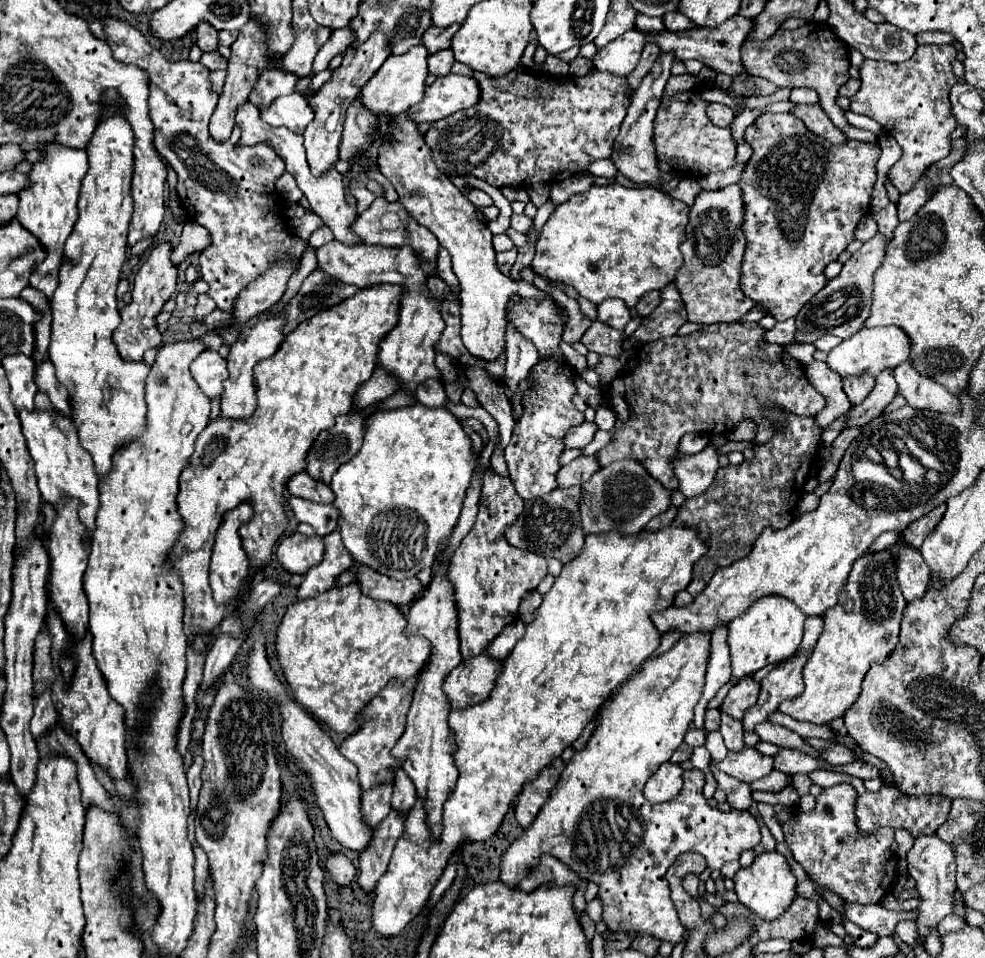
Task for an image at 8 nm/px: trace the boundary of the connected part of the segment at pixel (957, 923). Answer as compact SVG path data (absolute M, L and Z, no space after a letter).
M949 914L949 916L937 926L937 930L939 930L941 936L945 936L945 934L957 932L957 930L961 930L961 928L965 928L965 926L967 926L965 918L961 918L961 916L957 916L957 914Z

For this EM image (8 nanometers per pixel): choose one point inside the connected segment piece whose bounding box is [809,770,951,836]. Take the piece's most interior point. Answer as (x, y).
(919, 814)

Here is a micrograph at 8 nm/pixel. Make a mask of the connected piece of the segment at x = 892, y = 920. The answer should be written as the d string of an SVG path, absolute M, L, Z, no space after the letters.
M843 900L843 908L847 920L855 922L857 926L869 932L875 932L877 936L891 936L899 920L915 920L917 916L917 912L889 912L879 904L865 906L865 904L851 904L845 900Z

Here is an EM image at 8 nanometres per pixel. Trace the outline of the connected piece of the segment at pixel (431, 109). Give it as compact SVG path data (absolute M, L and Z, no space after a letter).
M447 74L437 78L419 104L413 104L407 114L415 122L437 122L457 110L465 110L479 100L479 88L473 76Z

